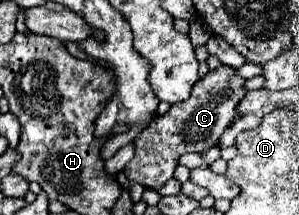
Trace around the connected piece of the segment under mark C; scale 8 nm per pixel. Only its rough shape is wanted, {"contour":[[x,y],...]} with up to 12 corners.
{"contour":[[210,70],[136,138],[128,180],[162,188],[238,116],[246,78]]}

